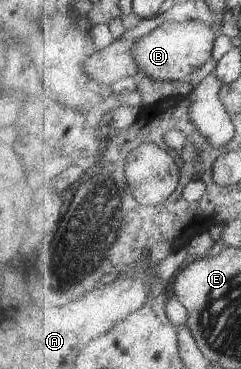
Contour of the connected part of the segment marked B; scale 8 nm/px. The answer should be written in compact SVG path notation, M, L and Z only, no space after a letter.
M199 20L167 22L136 42L134 58L141 75L157 81L187 81L205 62L212 60L218 36L217 27Z

